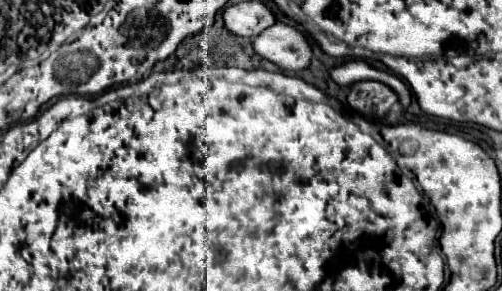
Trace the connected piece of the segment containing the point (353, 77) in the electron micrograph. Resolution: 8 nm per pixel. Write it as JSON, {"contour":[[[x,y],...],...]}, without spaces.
{"contour":[[[349,60],[341,66],[335,66],[331,70],[331,78],[341,86],[341,88],[349,88],[351,84],[355,82],[363,82],[363,80],[377,80],[377,82],[383,82],[387,84],[389,88],[395,90],[395,94],[399,96],[399,102],[403,104],[403,108],[409,106],[411,102],[411,92],[409,88],[405,86],[405,82],[401,82],[395,74],[391,72],[383,72],[383,70],[377,70],[373,66],[369,66],[367,62],[363,60]]]}

